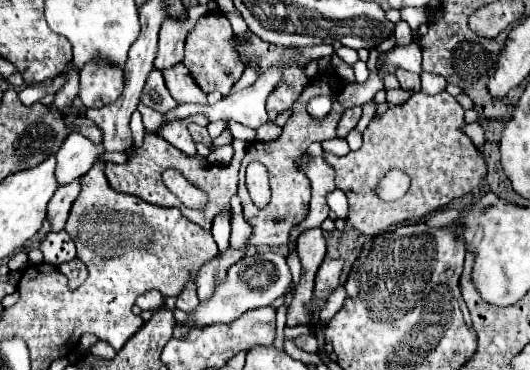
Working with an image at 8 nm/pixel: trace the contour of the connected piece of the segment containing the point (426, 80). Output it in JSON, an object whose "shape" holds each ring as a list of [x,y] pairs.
{"shape":[[[421,73],[421,87],[425,93],[429,95],[435,95],[435,93],[441,93],[445,89],[447,81],[441,77],[441,75],[435,75],[435,73]]]}

